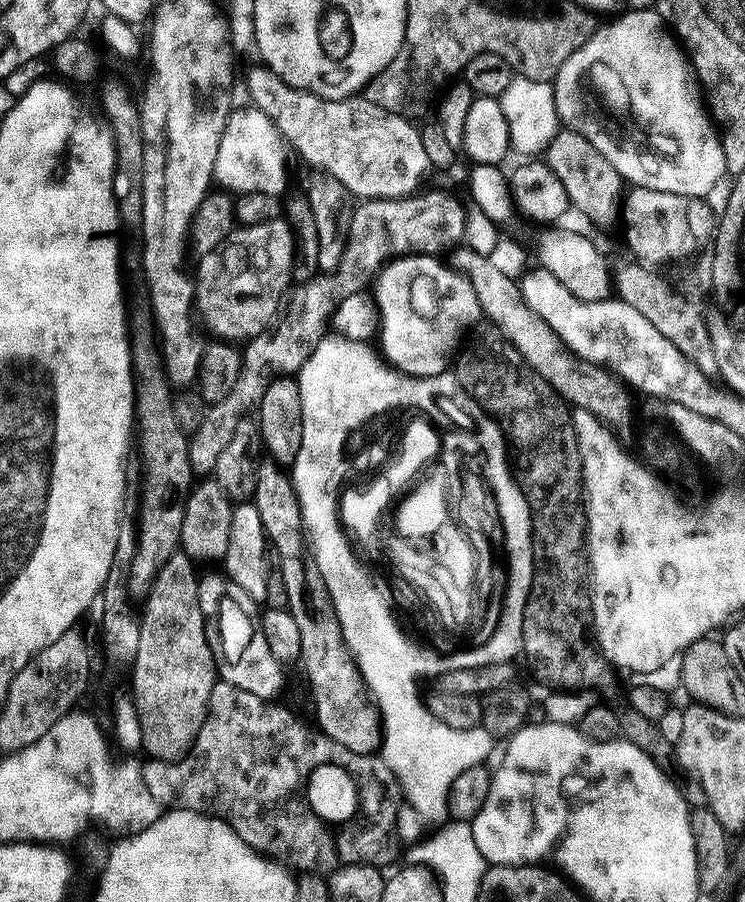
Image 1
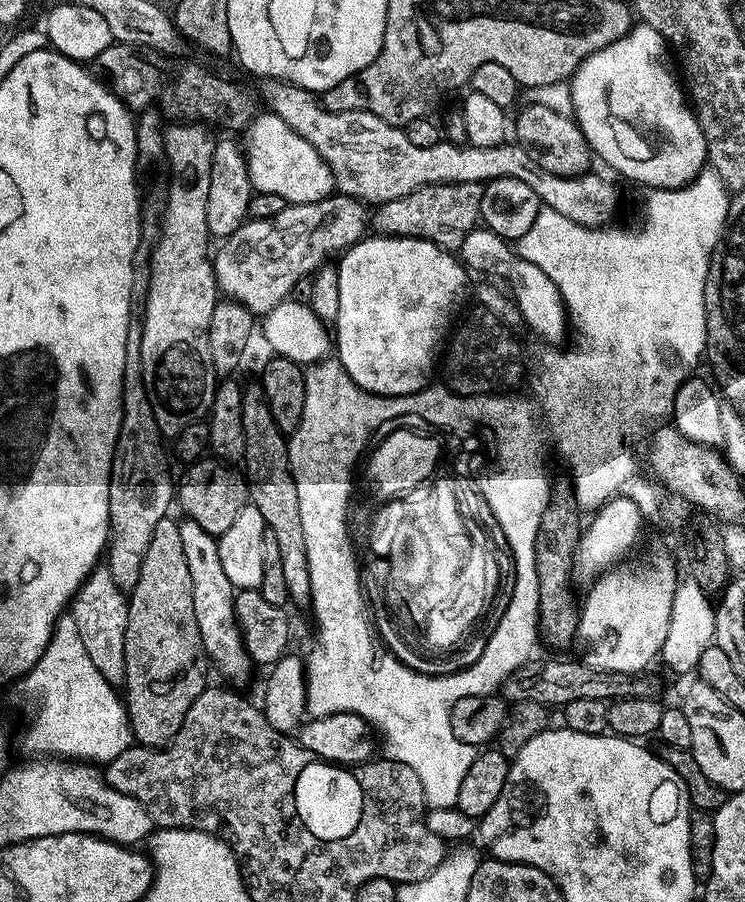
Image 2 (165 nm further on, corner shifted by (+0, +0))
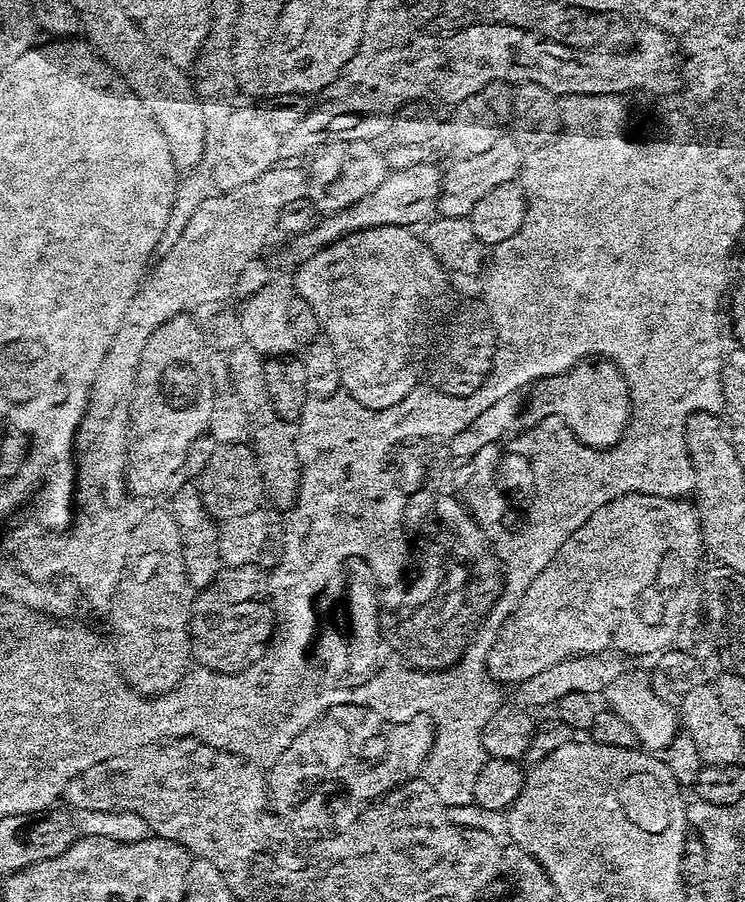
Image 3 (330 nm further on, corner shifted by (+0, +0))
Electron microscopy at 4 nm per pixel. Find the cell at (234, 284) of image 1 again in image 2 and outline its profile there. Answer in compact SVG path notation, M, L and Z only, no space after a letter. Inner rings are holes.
M333 194L328 199L318 202L285 207L284 212L272 220L249 219L233 236L219 245L220 253L215 253L216 287L227 299L237 300L253 314L266 314L274 310L276 304L281 304L283 300L292 296L292 288L298 282L298 278L311 277L329 259L327 256L335 257L349 246L365 239L369 228L369 205L353 196L343 194Z

